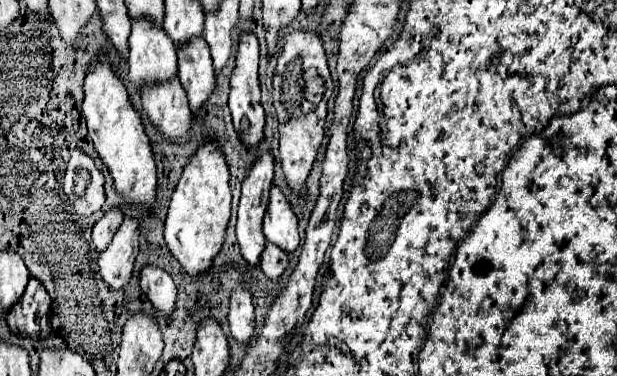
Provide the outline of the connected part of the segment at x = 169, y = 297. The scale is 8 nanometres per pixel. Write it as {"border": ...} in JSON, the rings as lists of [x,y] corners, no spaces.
{"border":[[[145,266],[141,270],[141,288],[151,300],[151,304],[169,322],[171,316],[175,314],[175,304],[177,304],[177,288],[171,276],[157,266]]]}

